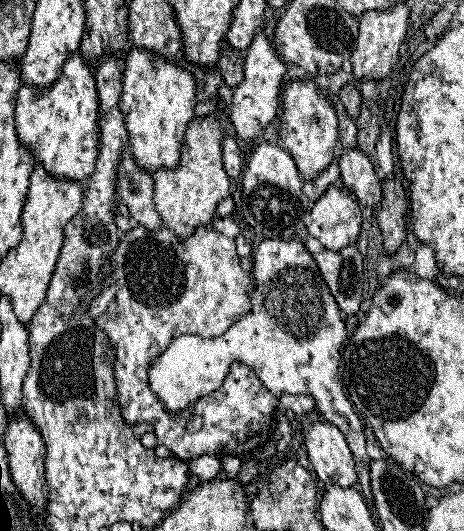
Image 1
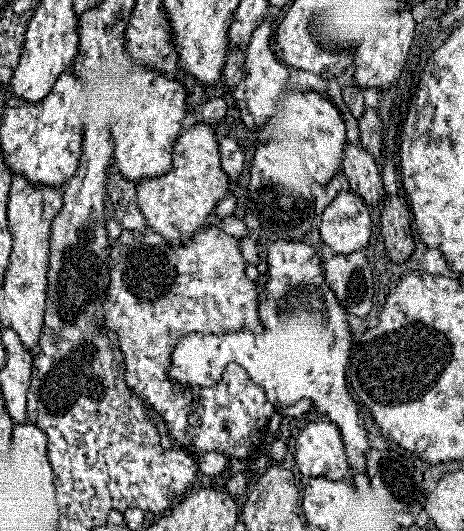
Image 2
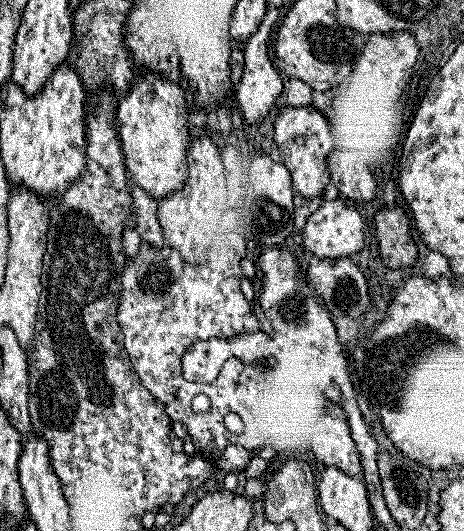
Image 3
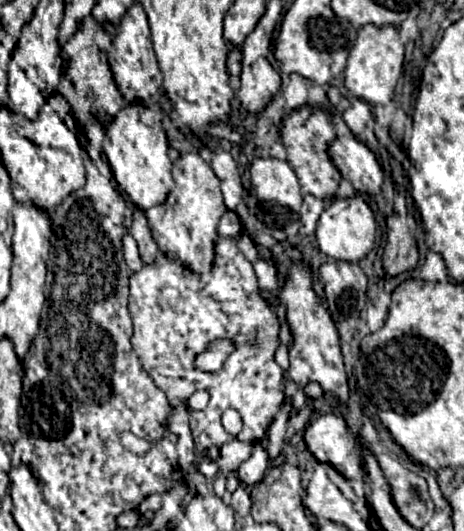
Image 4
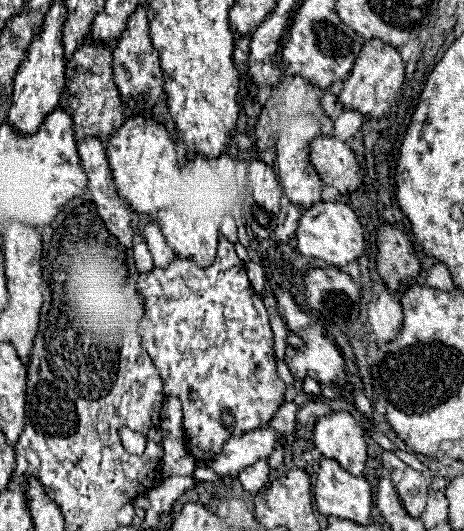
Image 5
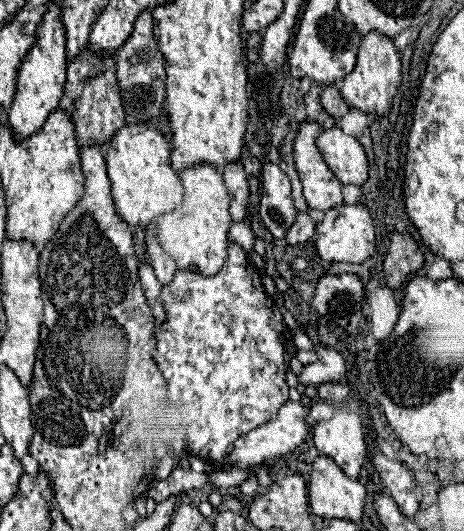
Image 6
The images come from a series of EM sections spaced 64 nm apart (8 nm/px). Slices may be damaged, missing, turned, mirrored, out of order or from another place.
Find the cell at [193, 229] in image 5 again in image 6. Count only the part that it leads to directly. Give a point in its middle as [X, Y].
[198, 233]

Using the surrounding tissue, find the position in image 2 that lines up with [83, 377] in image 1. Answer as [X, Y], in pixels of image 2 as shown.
[89, 381]

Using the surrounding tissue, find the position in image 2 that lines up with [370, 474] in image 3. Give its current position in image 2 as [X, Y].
[361, 473]

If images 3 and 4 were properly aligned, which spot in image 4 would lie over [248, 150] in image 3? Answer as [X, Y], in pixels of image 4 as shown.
[244, 150]

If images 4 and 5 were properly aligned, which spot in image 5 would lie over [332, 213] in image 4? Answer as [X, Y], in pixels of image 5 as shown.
[310, 214]

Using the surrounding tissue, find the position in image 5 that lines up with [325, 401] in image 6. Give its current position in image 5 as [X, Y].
[327, 400]

